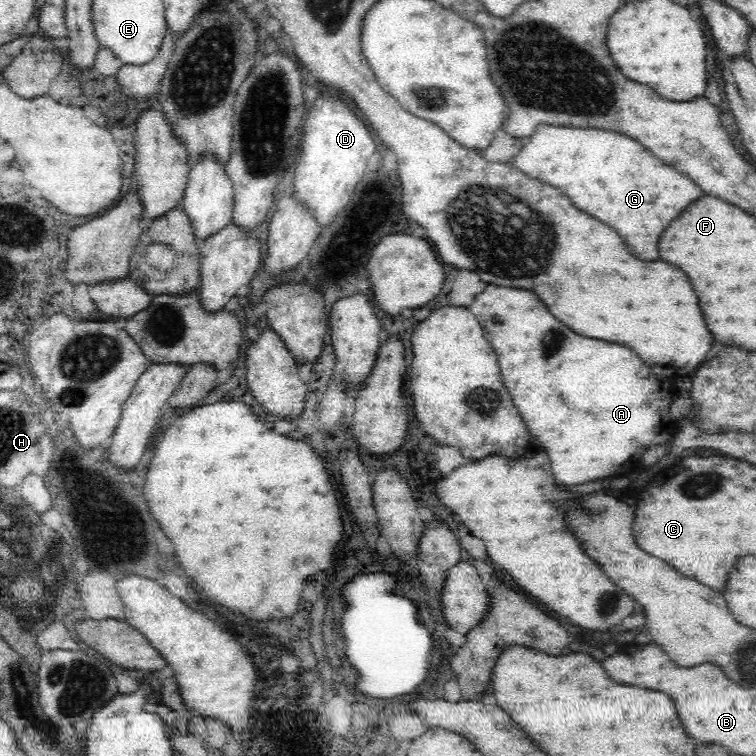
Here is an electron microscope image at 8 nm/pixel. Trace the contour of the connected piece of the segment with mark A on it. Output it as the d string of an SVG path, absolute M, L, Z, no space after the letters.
M488 284L476 295L470 312L480 320L488 342L498 354L504 384L528 424L530 434L540 440L550 456L558 484L576 486L630 472L650 446L666 444L674 436L677 422L670 418L668 408L677 399L675 383L668 382L668 378L666 382L660 382L630 348L572 332L556 320L530 290Z

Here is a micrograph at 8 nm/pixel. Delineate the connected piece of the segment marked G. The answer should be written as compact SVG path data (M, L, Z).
M537 126L528 142L512 158L504 160L508 166L516 168L521 174L546 182L554 188L560 188L576 208L598 218L616 230L626 242L628 250L640 260L658 260L658 242L666 226L696 198L702 196L702 190L684 174L672 170L662 160L652 156L652 152L640 142L596 128L556 128L556 126Z

